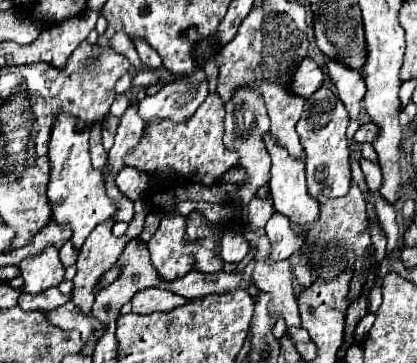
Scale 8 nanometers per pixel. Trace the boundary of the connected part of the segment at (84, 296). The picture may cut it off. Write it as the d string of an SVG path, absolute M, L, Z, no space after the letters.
M115 219L103 221L103 225L95 227L95 231L87 237L81 247L77 259L77 275L73 279L73 303L79 305L83 313L91 313L91 305L95 299L95 295L91 293L93 285L105 271L109 271L119 261L125 245L133 239L133 235L113 237L113 223Z

